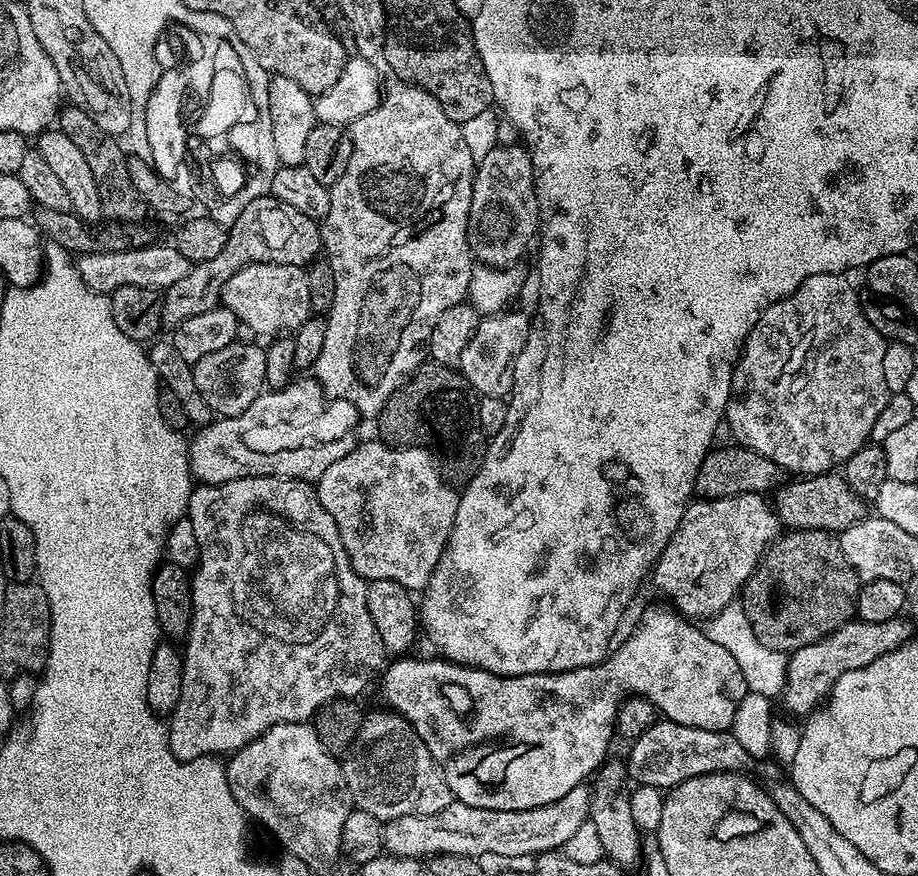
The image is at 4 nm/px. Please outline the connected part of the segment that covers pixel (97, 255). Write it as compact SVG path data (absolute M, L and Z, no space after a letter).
M159 242L121 252L89 252L81 255L75 263L82 282L90 290L105 294L110 294L122 286L142 286L163 293L164 289L174 286L174 282L179 282L193 265L186 258L182 258L182 254L178 254L178 250L171 243Z

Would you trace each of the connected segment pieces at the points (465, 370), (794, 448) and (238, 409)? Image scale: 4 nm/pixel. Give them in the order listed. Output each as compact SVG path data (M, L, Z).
M505 310L503 312L494 312L485 315L480 321L478 330L474 330L474 338L466 342L466 350L462 350L462 358L458 365L458 371L461 376L466 378L466 382L476 392L477 397L481 396L499 396L507 397L512 390L512 367L528 341L528 330L530 327L530 316L524 312L512 312Z
M839 272L814 274L810 278L806 278L806 282L798 285L788 296L775 300L764 311L762 318L758 318L754 330L750 330L744 348L740 352L740 361L736 364L736 369L732 375L732 393L728 399L726 428L732 431L732 436L736 439L733 441L739 447L749 448L766 458L770 458L770 462L778 462L778 466L782 466L785 473L795 474L800 478L823 476L825 472L839 469L847 463L856 451L867 445L874 422L877 421L882 408L886 406L890 395L886 386L886 377L882 374L882 358L886 355L888 344L884 336L878 334L878 330L874 330L874 326L870 326L870 322L866 322L866 314L860 305L861 293L856 292L855 286L848 279L847 275Z
M235 343L217 350L215 354L206 354L197 364L192 365L194 386L198 386L198 394L206 398L206 406L217 417L237 416L265 391L264 375L266 374L266 354L259 343Z

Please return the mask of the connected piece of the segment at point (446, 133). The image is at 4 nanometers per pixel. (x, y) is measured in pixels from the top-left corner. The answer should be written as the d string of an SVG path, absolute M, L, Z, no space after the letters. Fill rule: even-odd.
M392 82L389 88L387 85L383 89L379 106L368 114L362 114L362 118L358 118L347 129L347 134L352 139L350 162L346 162L342 178L331 185L330 210L326 210L324 219L319 221L322 252L334 274L334 306L326 313L326 339L322 342L322 354L318 354L314 379L320 383L325 396L350 402L361 417L376 418L384 408L384 403L425 363L424 347L434 330L434 322L438 322L438 318L442 318L442 313L450 310L450 306L465 303L474 271L474 257L468 248L468 215L472 179L478 161L470 154L470 146L466 146L463 127L446 118L446 110L442 110L439 102L416 84Z

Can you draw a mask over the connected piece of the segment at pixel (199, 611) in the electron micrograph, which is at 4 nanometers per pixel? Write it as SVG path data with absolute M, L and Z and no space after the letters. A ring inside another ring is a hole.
M251 476L250 478L231 480L225 484L197 483L195 487L193 487L190 498L188 499L186 517L189 522L193 524L194 535L200 547L200 556L190 576L190 583L192 585L192 617L188 623L188 635L182 644L182 655L184 658L182 694L178 698L178 706L174 706L174 710L170 713L170 719L167 721L168 745L172 753L177 756L179 760L193 760L199 756L207 756L209 754L224 754L220 752L231 754L237 752L242 746L249 744L254 738L258 738L266 730L270 730L270 726L274 726L275 724L302 724L311 721L313 717L315 717L316 711L322 706L326 706L332 700L359 697L358 694L363 690L364 684L370 683L372 675L374 675L376 671L377 675L377 673L385 667L386 653L382 646L382 642L378 638L378 630L374 626L374 618L370 618L370 606L366 602L369 581L363 580L352 568L350 558L346 554L346 546L342 546L342 538L338 534L338 526L334 526L334 518L330 518L330 514L326 514L326 510L320 505L320 499L316 497L315 487L307 480L287 480L284 476Z

